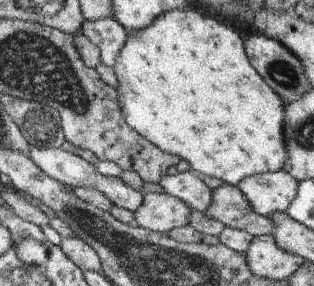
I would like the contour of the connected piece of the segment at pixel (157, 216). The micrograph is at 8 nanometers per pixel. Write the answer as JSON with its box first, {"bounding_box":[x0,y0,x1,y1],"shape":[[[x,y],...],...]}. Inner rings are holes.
{"bounding_box":[133,193,191,234],"shape":[[[148,193],[134,212],[133,224],[150,231],[168,234],[175,227],[186,226],[191,209],[168,193]]]}

